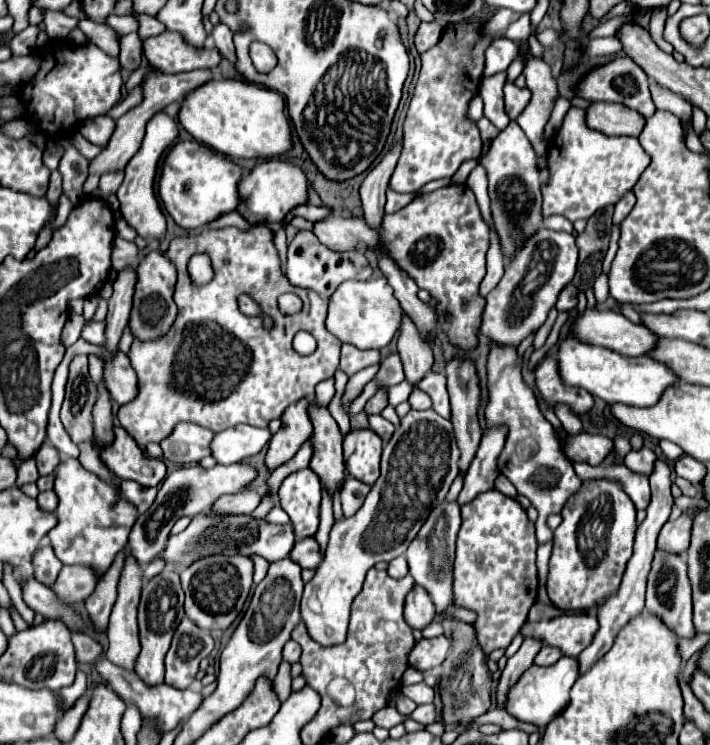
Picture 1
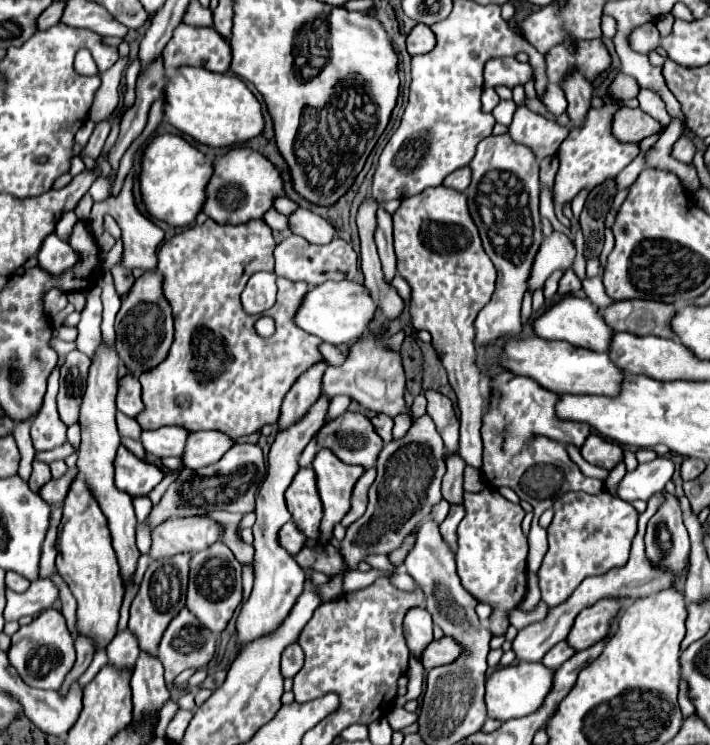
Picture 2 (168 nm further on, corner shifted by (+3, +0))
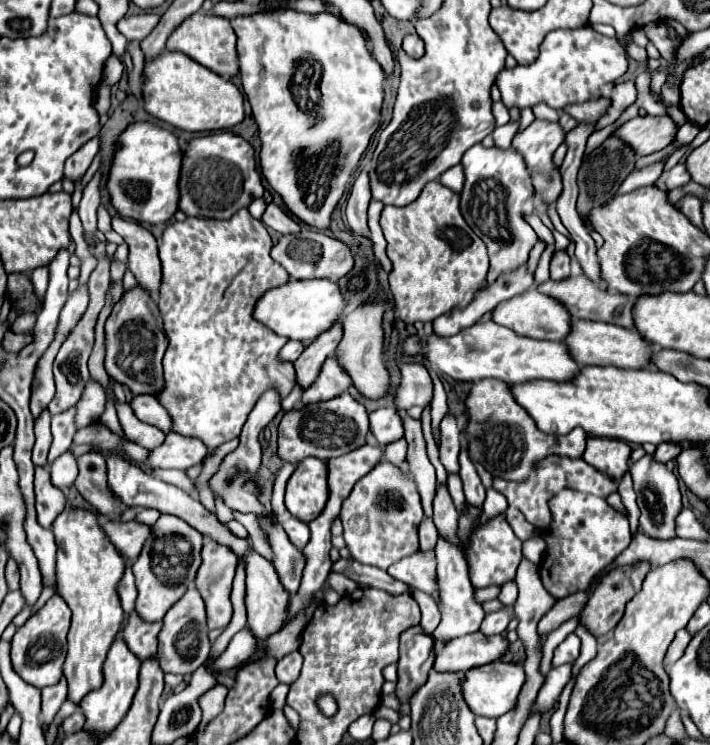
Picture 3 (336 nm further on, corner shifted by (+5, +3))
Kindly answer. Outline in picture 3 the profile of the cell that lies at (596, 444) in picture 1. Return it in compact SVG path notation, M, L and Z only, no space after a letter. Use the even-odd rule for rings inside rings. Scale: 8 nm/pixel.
M587 438L587 448L581 458L587 464L595 466L599 472L613 476L615 480L621 480L621 476L627 472L629 454L631 454L629 446L621 440Z

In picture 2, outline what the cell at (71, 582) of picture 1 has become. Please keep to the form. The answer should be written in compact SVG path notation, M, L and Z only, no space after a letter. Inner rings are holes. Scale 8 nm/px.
M37 579L31 587L23 593L15 593L7 589L7 607L5 607L5 621L17 621L23 615L39 615L41 611L53 607L57 601L57 589L49 579Z

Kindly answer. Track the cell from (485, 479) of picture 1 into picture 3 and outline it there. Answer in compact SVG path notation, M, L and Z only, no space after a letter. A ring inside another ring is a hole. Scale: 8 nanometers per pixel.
M439 536L437 546L435 546L435 558L437 558L437 578L439 578L439 588L441 588L441 594L439 594L441 606L439 608L441 608L443 618L441 618L441 624L437 626L437 630L433 632L433 638L437 644L441 644L445 640L477 632L483 618L485 618L485 612L473 600L473 586L469 582L469 568L467 568L461 548L453 546L453 542Z

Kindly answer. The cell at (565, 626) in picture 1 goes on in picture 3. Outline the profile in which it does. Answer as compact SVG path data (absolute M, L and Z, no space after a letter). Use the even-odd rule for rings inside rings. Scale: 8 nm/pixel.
M641 562L641 564L633 564L633 566L615 568L611 574L607 574L607 578L595 588L595 592L591 594L583 612L579 614L579 626L587 628L595 638L607 636L617 626L617 622L623 618L625 604L639 592L641 582L647 576L647 572L649 572L649 566Z

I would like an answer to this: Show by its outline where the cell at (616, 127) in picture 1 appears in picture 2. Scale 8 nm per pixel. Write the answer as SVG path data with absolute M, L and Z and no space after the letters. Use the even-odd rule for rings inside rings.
M623 107L613 119L613 137L621 143L641 143L645 137L661 133L663 125L641 109Z

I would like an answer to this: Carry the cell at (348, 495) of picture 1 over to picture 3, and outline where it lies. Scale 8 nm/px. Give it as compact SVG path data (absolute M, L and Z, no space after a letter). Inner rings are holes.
M379 462L365 478L361 478L349 498L343 502L341 508L341 522L343 522L343 538L347 542L347 548L353 554L353 560L369 566L377 566L381 570L387 570L391 564L399 562L401 558L407 558L409 554L415 554L419 550L419 536L417 536L417 526L423 520L423 506L421 506L421 496L419 496L416 483L397 466L391 462Z

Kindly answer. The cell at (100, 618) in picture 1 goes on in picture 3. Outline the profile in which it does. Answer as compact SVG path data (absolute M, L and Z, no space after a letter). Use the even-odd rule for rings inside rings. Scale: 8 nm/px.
M63 676L55 686L43 688L43 704L41 704L41 714L45 718L45 724L51 724L55 714L59 712L61 704L67 700L67 678Z

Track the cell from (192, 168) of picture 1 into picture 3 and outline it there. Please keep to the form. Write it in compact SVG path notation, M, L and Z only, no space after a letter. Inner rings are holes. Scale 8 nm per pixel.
M151 122L131 124L119 138L119 150L109 172L109 194L113 206L123 218L133 218L147 224L169 222L177 208L177 182L181 178L183 148L177 146L177 136Z

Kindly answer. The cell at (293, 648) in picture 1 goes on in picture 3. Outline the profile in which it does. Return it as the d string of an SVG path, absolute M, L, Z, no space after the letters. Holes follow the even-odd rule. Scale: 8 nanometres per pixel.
M299 650L285 654L285 658L281 658L281 662L277 662L277 668L275 668L279 682L283 682L283 684L295 682L301 672L301 664L303 664L303 658L301 658Z

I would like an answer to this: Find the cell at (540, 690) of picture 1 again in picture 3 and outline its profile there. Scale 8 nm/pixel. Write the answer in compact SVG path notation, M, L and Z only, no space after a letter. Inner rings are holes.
M501 660L471 668L465 672L465 676L467 676L467 680L463 684L463 696L465 696L467 706L471 708L473 714L489 716L489 718L499 718L499 716L507 714L509 710L513 710L513 706L517 706L519 694L525 684L523 666L513 664L513 662L501 662Z

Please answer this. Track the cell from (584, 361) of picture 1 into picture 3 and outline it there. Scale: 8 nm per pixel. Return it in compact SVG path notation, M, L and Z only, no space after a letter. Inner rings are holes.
M495 322L473 324L451 338L439 338L431 334L429 346L423 348L419 336L409 336L403 344L405 354L427 354L431 364L435 364L441 372L449 374L455 380L475 382L483 378L501 378L509 384L529 382L529 380L553 380L553 382L567 382L581 370L573 356L569 356L569 348L563 342L549 342L549 340L535 340L527 336L519 336L509 328L497 326Z

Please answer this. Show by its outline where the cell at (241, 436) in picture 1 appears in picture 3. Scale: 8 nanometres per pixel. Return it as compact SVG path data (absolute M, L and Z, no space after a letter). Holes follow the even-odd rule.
M169 432L165 444L151 452L149 464L155 468L177 468L187 470L199 464L207 456L207 446L199 438L187 438L175 432Z

